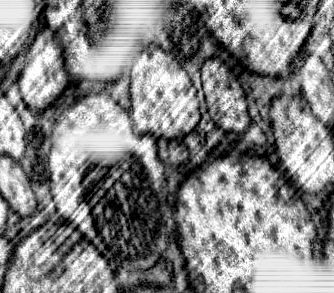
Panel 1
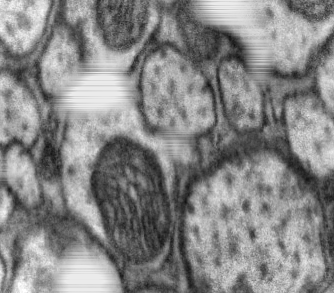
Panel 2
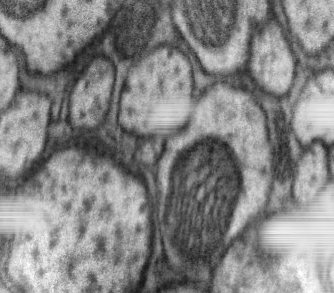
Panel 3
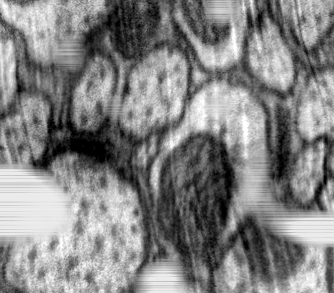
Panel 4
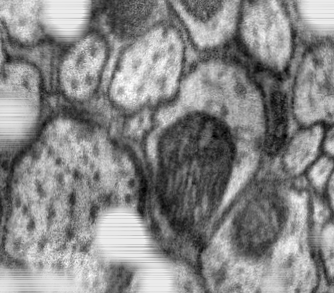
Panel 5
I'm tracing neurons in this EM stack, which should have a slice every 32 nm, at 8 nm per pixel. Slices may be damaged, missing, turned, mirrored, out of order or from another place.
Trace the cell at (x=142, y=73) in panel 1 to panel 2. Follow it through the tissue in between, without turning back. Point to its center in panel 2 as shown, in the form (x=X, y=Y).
(x=176, y=100)

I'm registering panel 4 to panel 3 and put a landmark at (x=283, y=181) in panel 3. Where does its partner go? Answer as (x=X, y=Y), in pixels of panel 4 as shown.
(x=280, y=179)

